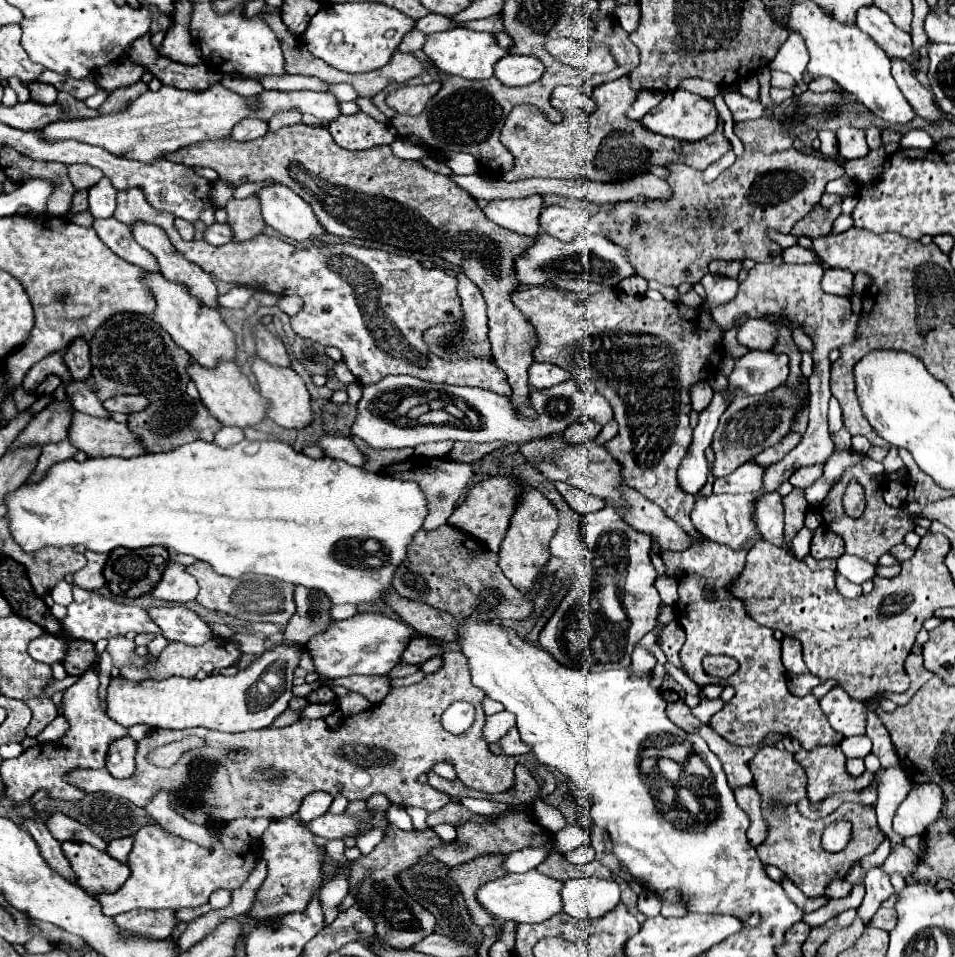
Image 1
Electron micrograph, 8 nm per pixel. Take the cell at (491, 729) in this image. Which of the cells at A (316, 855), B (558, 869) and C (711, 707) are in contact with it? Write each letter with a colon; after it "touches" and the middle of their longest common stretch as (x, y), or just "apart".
A: apart
B: apart
C: apart

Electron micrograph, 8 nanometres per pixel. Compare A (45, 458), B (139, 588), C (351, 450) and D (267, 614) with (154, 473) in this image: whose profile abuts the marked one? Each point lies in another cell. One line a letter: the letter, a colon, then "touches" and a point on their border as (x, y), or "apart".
A: touches (47, 468)
B: touches (142, 547)
C: touches (344, 461)
D: touches (245, 574)

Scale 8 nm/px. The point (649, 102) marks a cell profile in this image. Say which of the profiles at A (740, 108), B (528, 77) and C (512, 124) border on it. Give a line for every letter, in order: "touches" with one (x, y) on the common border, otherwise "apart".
A: apart
B: apart
C: touches (628, 109)

